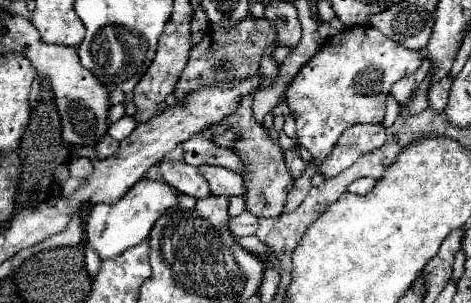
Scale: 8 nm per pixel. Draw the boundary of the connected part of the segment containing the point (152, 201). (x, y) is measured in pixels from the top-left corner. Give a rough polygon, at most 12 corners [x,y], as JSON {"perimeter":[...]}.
{"perimeter":[[140,179],[96,203],[86,237],[100,259],[140,245],[176,205],[164,179]]}

